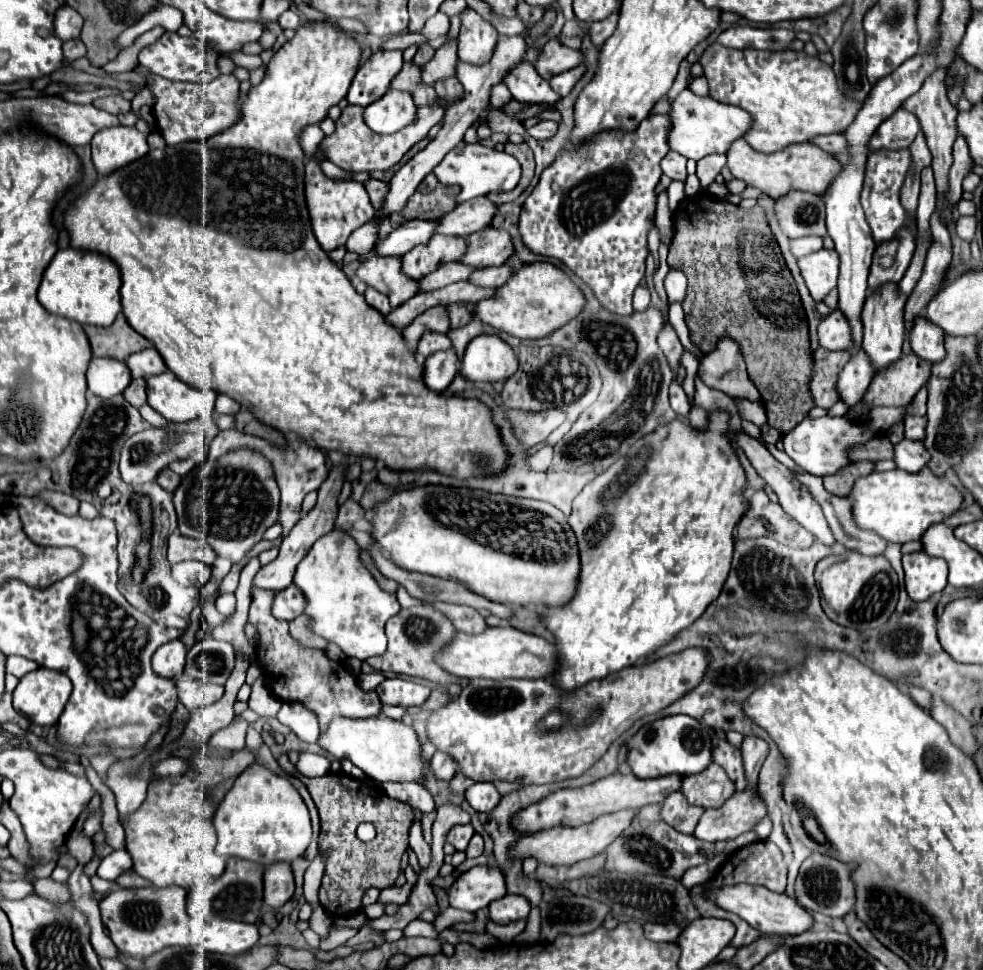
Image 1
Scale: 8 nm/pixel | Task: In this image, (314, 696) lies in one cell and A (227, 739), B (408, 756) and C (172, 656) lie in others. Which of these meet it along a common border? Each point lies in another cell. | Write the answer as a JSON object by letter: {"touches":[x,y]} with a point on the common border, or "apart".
{"A":"apart","B":{"touches":[349,717]},"C":"apart"}

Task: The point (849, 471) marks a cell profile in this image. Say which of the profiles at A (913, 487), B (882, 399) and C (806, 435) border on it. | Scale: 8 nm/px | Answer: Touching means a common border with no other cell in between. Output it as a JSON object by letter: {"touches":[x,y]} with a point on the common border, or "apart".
{"A":{"touches":[857,479]},"B":"apart","C":{"touches":[836,471]}}

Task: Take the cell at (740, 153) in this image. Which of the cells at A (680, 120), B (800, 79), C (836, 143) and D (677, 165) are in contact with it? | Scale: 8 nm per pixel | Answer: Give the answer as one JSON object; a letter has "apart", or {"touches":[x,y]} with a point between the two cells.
{"A":{"touches":[731,143]},"B":{"touches":[774,151]},"C":{"touches":[822,149]},"D":"apart"}

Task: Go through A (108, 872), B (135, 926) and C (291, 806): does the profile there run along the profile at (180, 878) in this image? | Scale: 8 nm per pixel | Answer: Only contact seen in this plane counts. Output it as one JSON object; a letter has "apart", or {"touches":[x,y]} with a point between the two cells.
{"A":{"touches":[130,856]},"B":{"touches":[168,887]},"C":{"touches":[216,843]}}

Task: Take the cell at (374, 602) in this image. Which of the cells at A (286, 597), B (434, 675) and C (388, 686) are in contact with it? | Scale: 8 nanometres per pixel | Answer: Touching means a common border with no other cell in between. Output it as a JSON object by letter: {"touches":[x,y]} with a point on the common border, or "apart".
{"A":{"touches":[302,594]},"B":{"touches":[386,637]},"C":"apart"}

